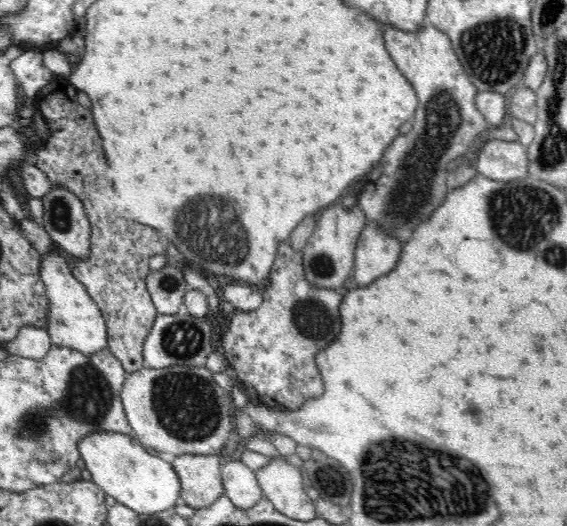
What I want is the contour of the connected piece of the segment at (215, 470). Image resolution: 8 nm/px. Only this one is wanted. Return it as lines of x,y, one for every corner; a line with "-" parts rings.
180,454
172,467
181,483
181,503
193,509
210,507
225,495
220,457
211,454

